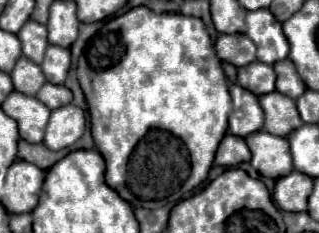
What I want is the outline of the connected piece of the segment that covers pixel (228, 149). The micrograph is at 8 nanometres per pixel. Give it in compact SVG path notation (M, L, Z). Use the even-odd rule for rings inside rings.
M227 134L221 140L217 156L215 156L215 164L231 168L231 166L237 166L241 162L249 162L249 160L251 160L251 152L247 152L247 144L243 138Z

